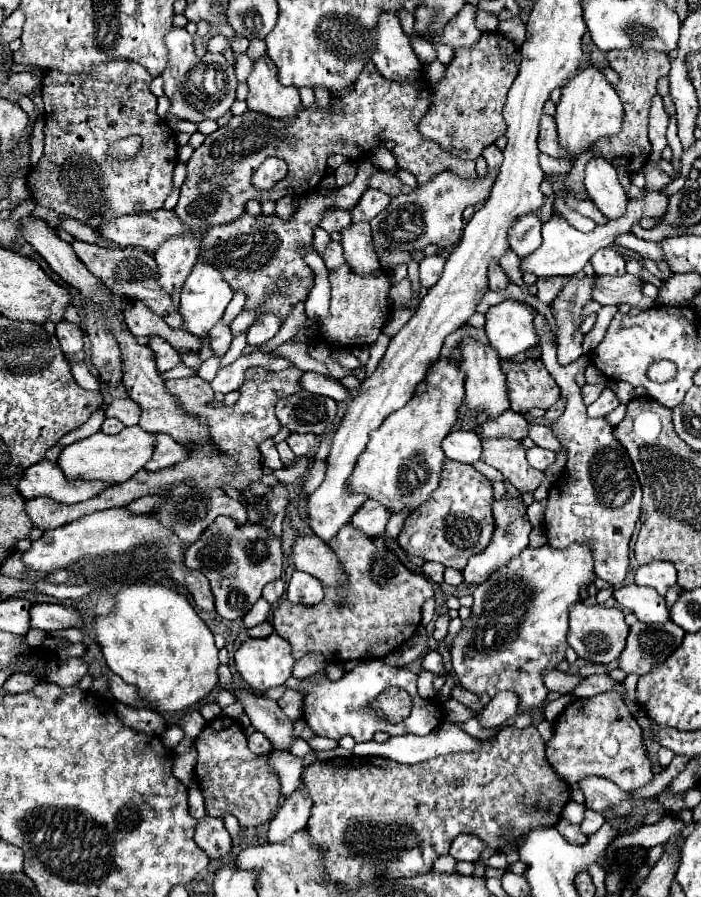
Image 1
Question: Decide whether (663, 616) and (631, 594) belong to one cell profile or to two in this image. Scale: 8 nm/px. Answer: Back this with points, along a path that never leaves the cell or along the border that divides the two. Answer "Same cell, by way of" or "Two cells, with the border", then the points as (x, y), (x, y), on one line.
Same cell, by way of (647, 605)

